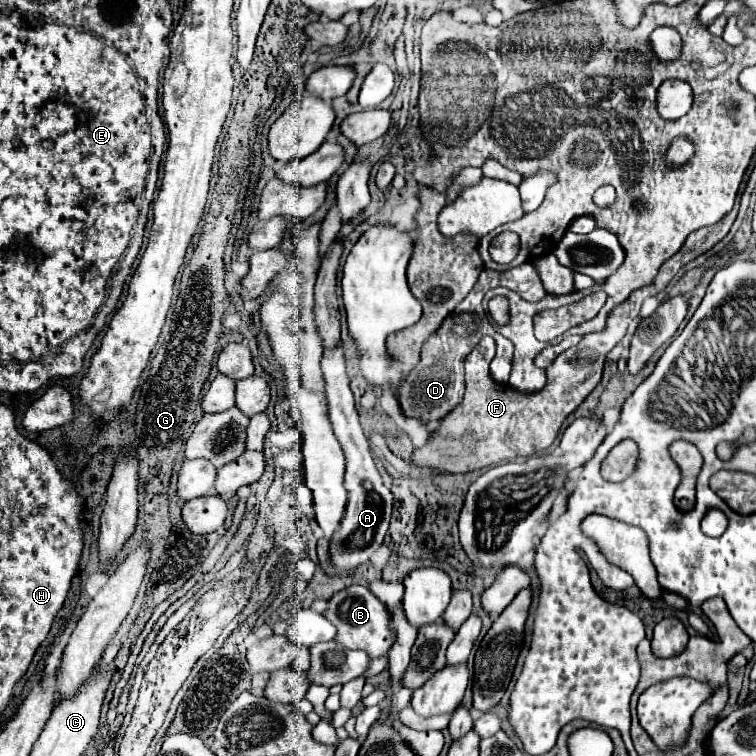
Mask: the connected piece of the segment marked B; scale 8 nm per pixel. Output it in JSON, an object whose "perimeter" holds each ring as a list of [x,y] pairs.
{"perimeter":[[[352,584],[352,586],[336,592],[330,598],[328,608],[324,610],[324,616],[336,626],[334,640],[340,642],[348,650],[364,650],[370,658],[380,658],[390,650],[390,646],[394,642],[394,634],[390,630],[388,608],[366,586]]]}

